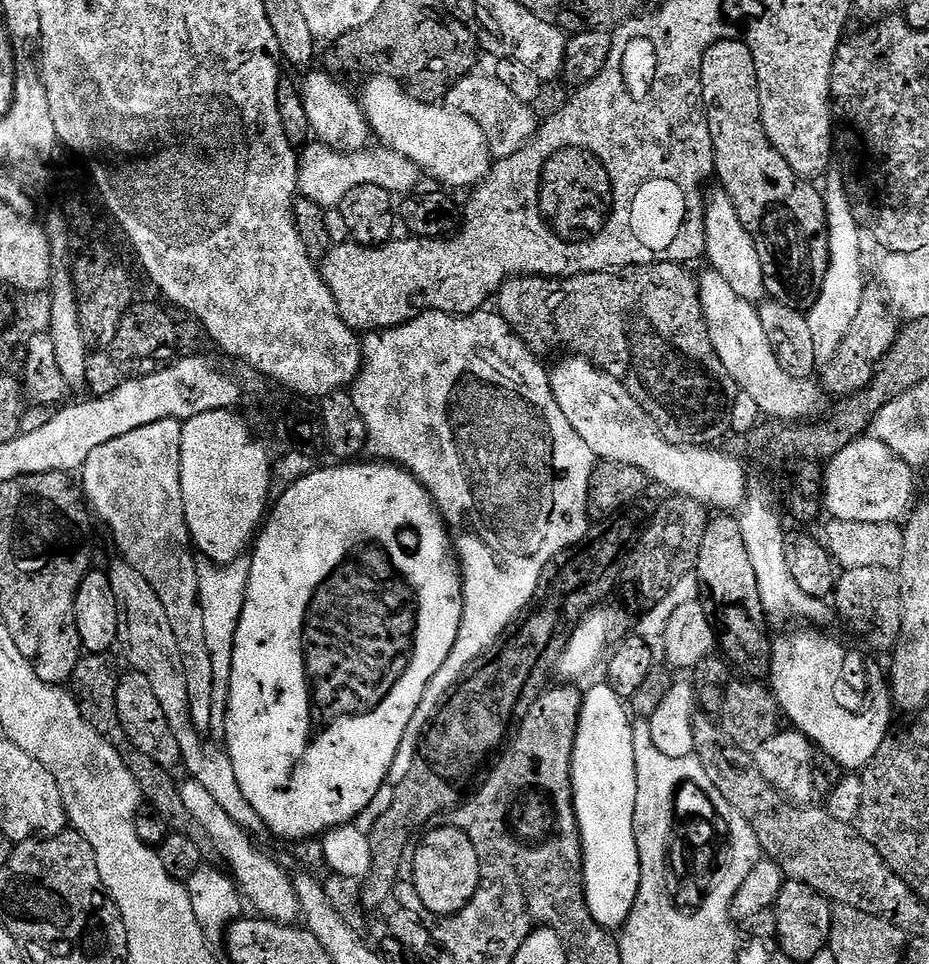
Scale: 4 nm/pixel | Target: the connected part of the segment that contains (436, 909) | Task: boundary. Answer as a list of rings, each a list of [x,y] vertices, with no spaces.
[[[433,827],[423,833],[420,844],[420,857],[410,863],[410,870],[421,906],[436,918],[462,911],[471,902],[473,884],[479,877],[478,858],[470,838],[457,828]]]

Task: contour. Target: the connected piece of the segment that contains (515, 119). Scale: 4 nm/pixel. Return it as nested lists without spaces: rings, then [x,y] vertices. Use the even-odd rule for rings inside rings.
[[[492,74],[464,76],[451,85],[450,92],[451,103],[470,118],[474,118],[474,122],[478,122],[488,143],[488,149],[497,161],[507,161],[514,154],[523,151],[525,145],[538,131],[538,119],[536,120],[535,114],[532,113],[533,109],[513,98]]]

